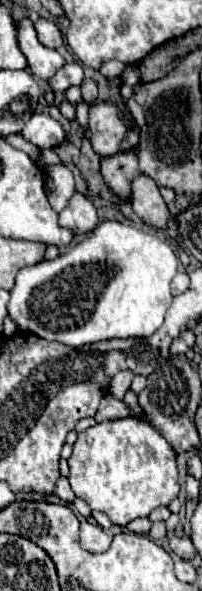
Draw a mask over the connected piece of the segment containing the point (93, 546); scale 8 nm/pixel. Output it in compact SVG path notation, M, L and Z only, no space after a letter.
M81 518L79 538L81 538L81 546L83 546L87 552L105 552L105 550L111 546L113 534L105 532L101 526L89 524L85 518Z

